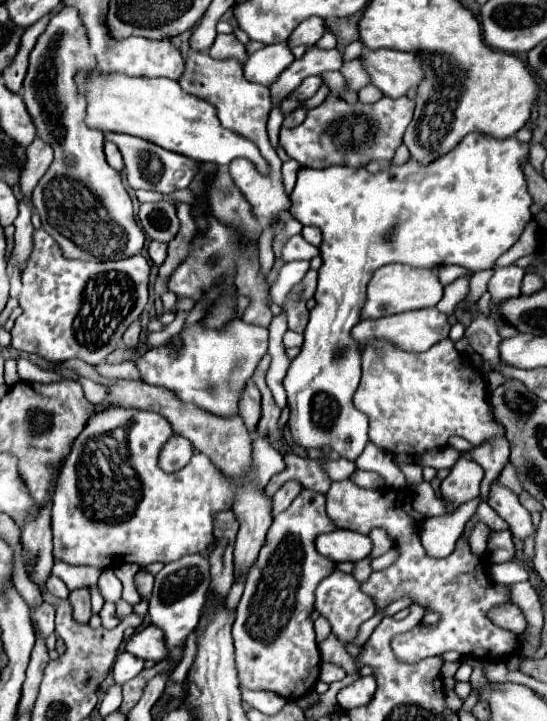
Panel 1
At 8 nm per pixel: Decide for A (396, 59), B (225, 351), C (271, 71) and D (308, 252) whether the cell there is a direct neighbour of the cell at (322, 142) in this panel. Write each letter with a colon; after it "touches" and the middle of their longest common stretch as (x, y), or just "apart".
A: touches (394, 97)
B: apart
C: apart
D: apart

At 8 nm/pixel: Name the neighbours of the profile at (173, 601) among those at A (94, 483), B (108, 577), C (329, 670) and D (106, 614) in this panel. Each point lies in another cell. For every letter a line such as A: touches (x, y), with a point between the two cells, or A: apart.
A: touches (182, 557)
B: apart
C: apart
D: apart

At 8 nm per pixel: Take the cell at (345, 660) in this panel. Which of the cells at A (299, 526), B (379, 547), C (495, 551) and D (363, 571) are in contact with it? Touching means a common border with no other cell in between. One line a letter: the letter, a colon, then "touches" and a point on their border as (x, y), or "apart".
A: touches (319, 652)
B: apart
C: apart
D: apart

